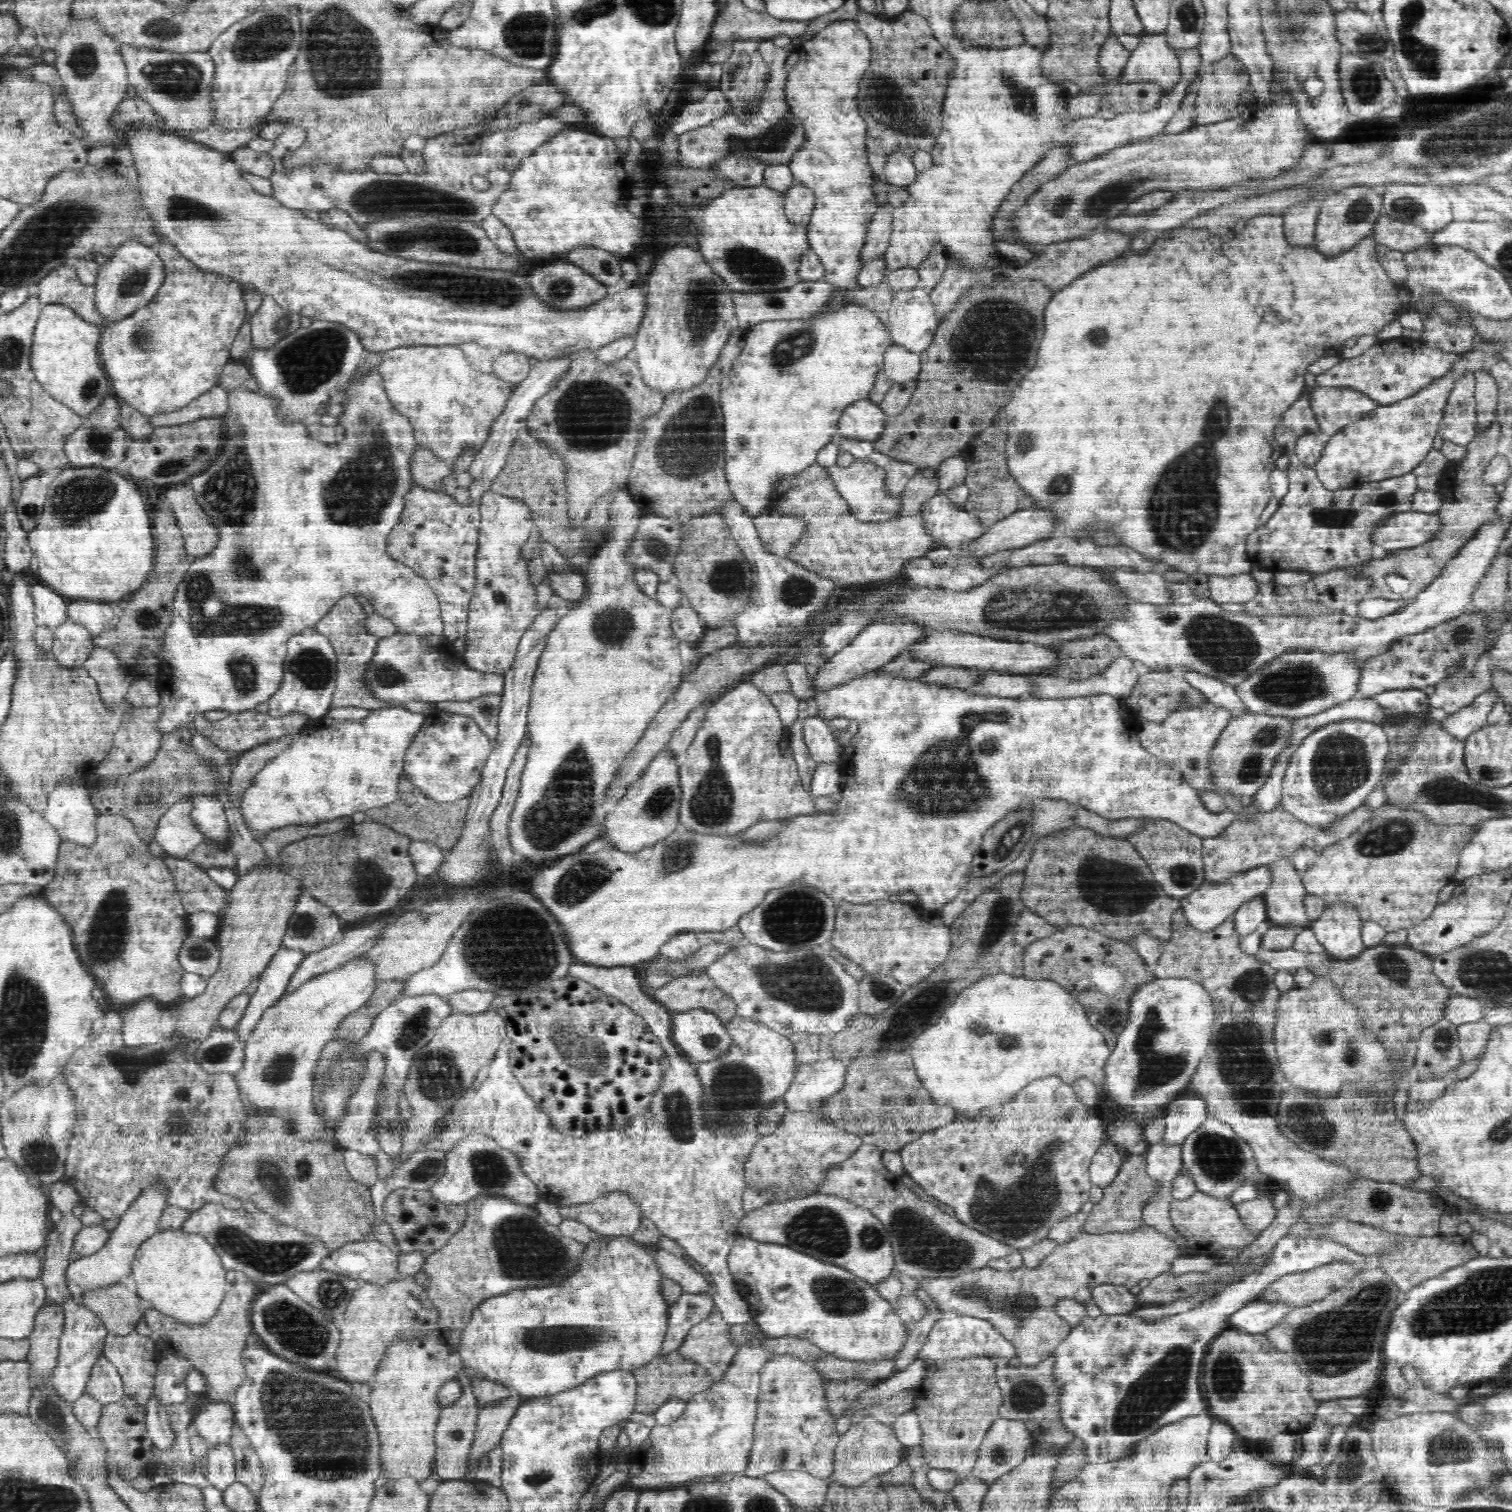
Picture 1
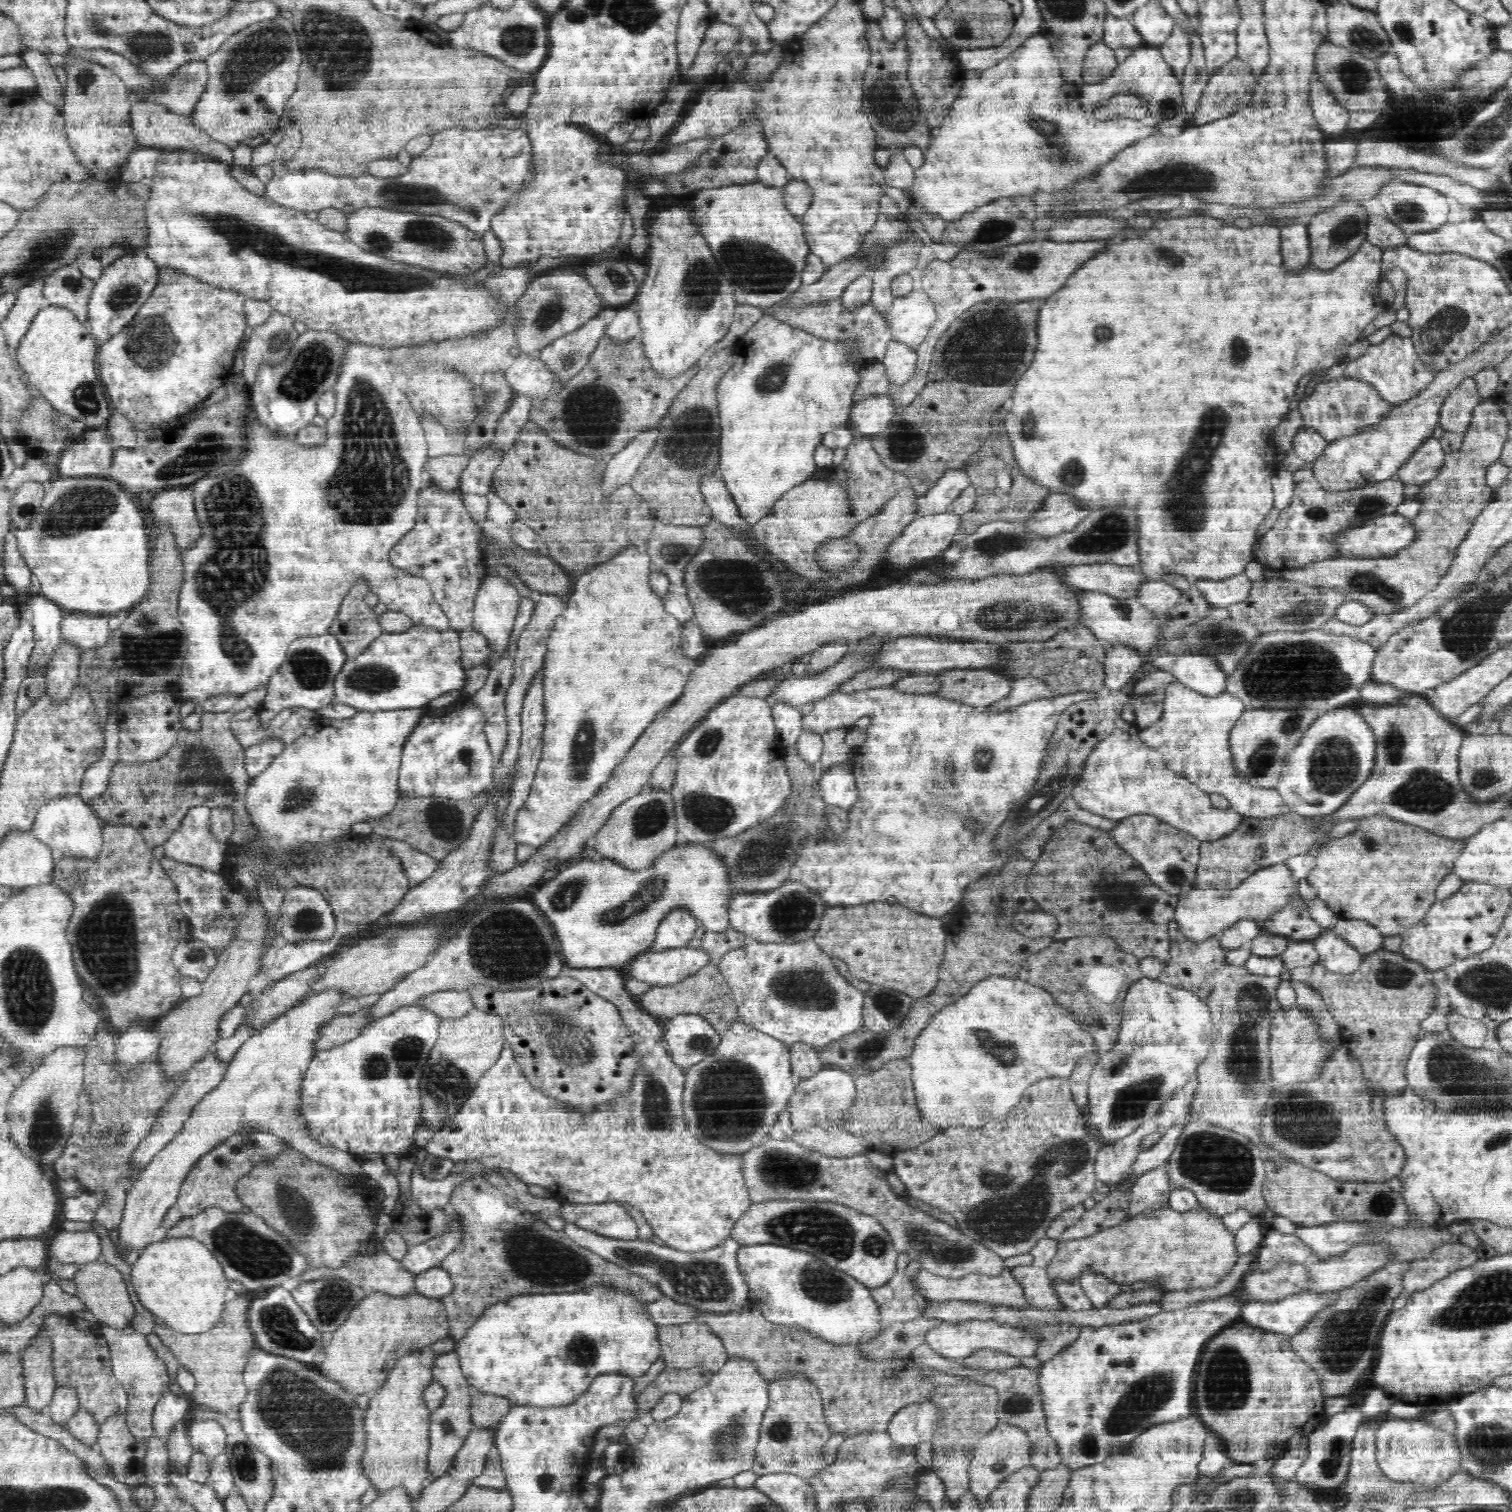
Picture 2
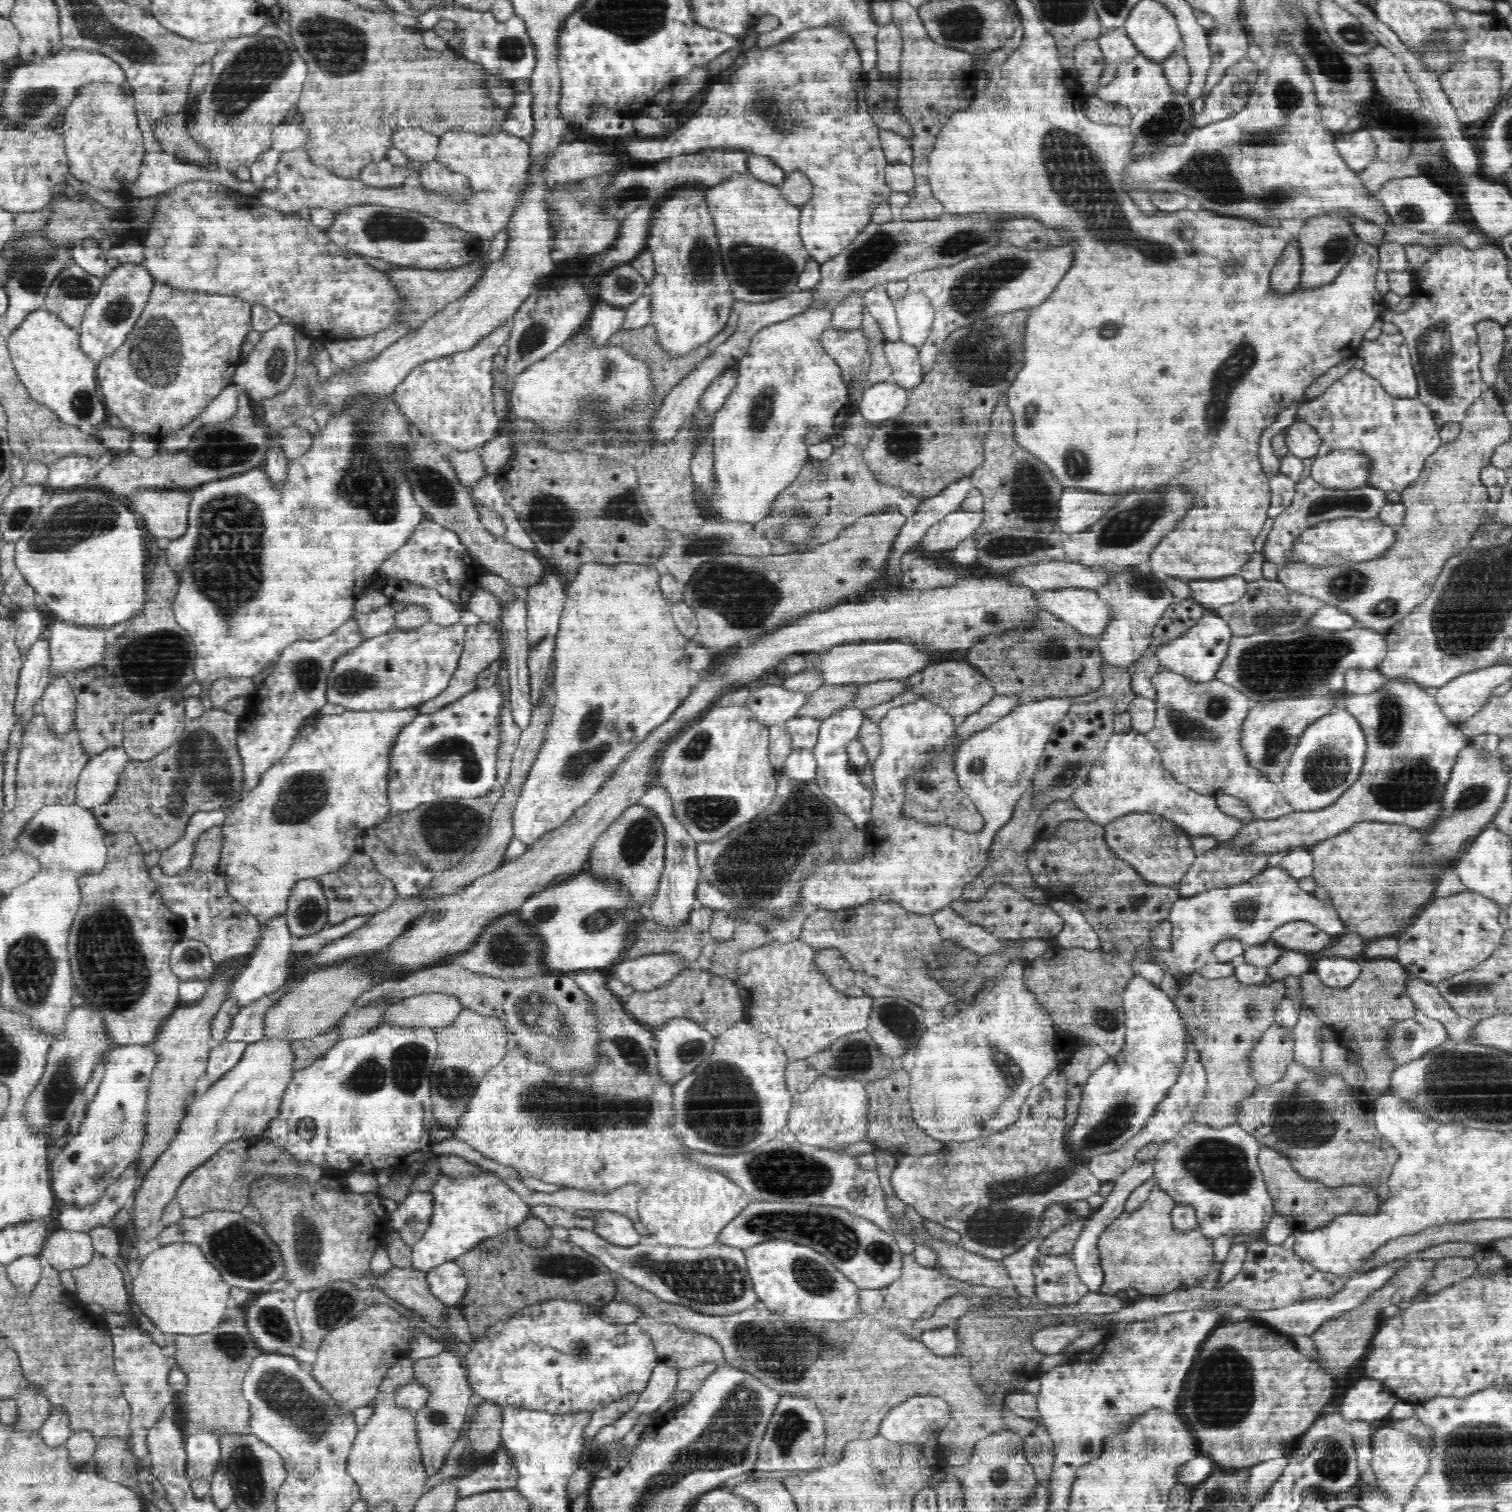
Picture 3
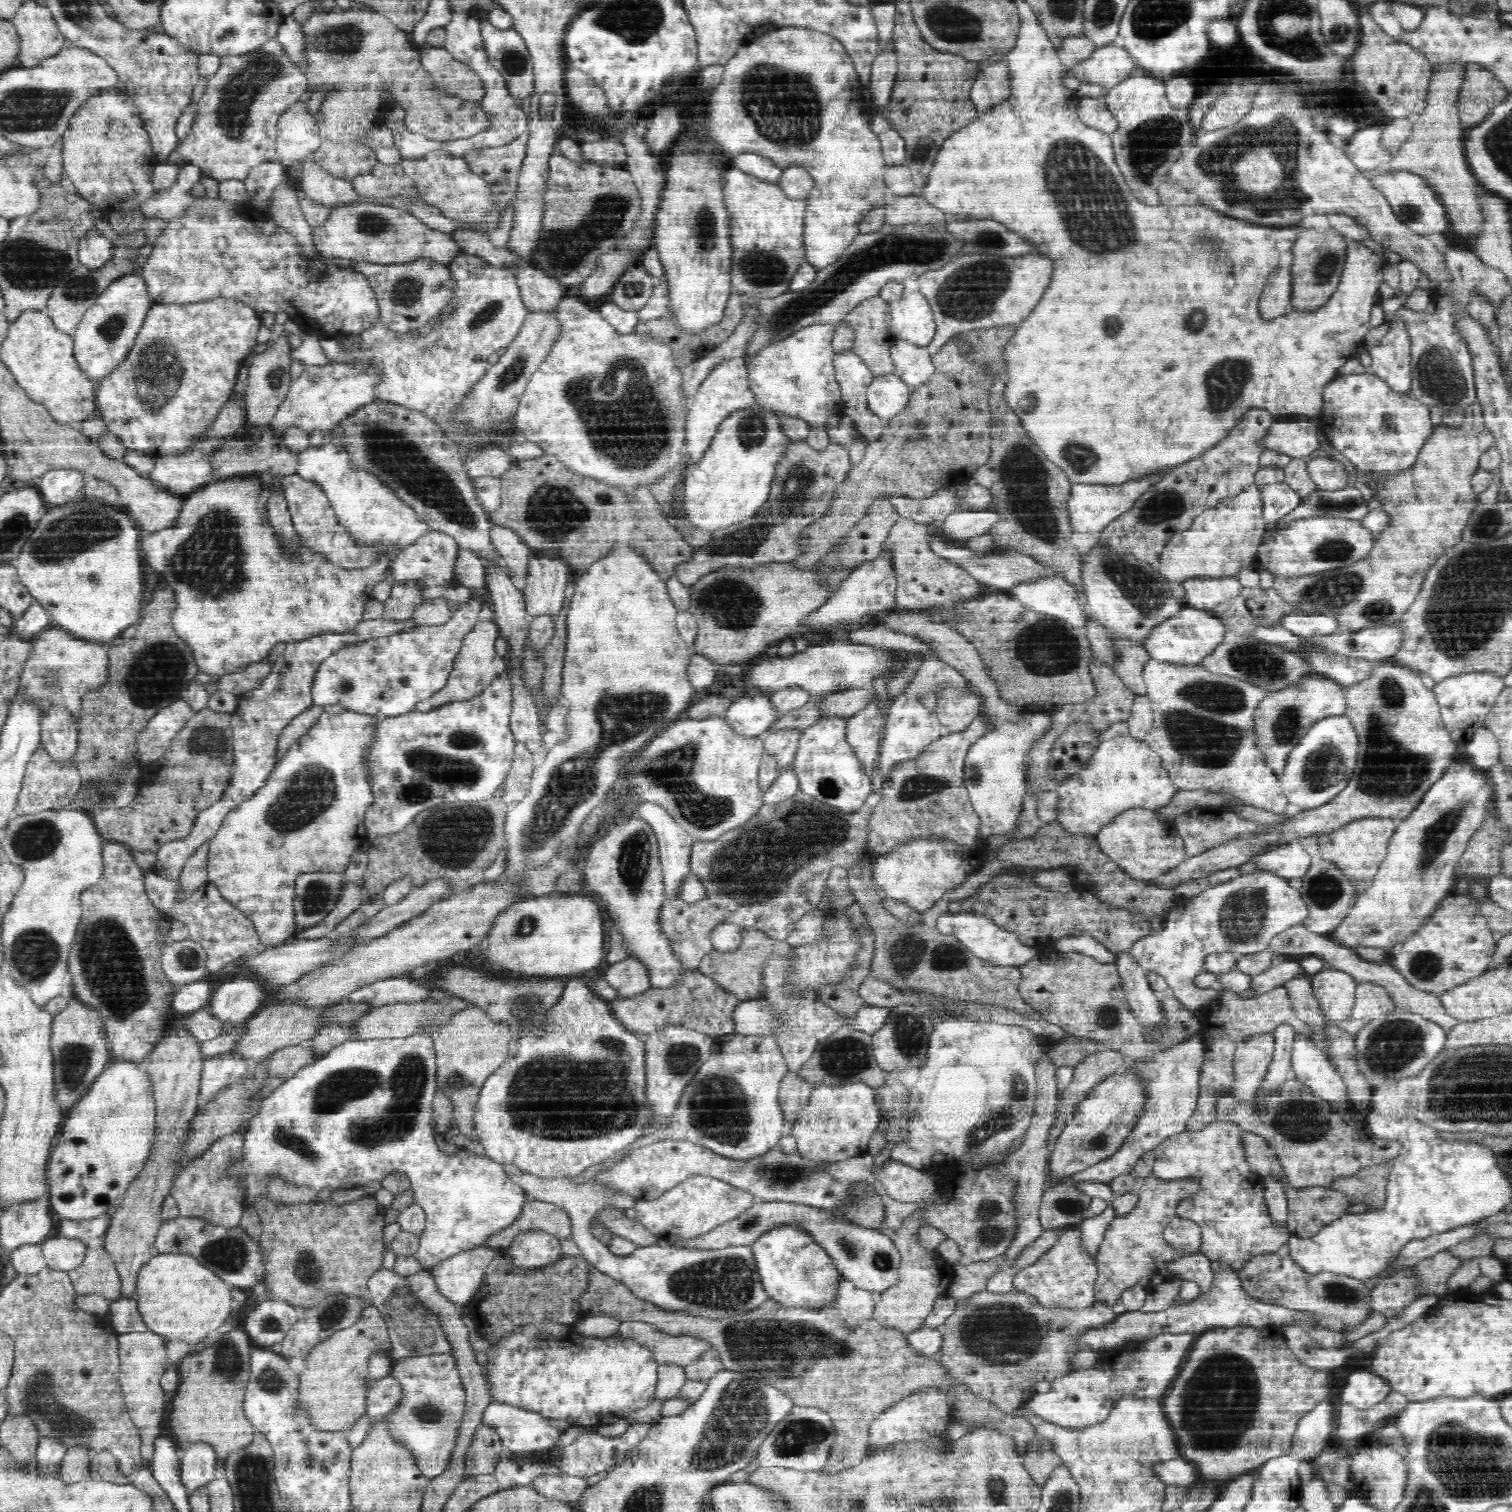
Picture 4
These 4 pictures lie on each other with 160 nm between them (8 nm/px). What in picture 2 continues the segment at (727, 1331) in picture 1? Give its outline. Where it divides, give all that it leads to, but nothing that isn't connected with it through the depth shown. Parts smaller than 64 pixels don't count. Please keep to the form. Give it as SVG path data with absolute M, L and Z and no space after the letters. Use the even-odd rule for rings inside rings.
M706 1320L690 1321L688 1324L669 1329L660 1327L658 1339L661 1344L661 1354L670 1368L690 1368L703 1364L709 1371L716 1374L730 1358L723 1340L713 1332Z

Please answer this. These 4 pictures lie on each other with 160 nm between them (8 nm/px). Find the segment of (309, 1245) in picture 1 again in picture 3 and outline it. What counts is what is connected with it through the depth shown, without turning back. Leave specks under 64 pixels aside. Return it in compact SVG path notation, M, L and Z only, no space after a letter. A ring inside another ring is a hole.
M210 1210L197 1217L181 1218L176 1224L163 1228L156 1240L138 1243L138 1256L141 1259L150 1251L174 1242L199 1245L207 1259L219 1269L223 1279L238 1288L270 1290L272 1284L284 1279L288 1272L283 1253L263 1225L252 1222L240 1212Z

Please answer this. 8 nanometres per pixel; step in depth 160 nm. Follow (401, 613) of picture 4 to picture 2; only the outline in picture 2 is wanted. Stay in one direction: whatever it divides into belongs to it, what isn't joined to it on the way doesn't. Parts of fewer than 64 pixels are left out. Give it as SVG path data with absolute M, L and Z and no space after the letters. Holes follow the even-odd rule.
M362 580L353 586L346 598L342 600L342 604L340 604L340 608L338 608L338 612L333 617L332 624L327 631L340 644L346 661L358 658L383 634L377 624L377 614L365 603L365 597L368 593L368 584Z

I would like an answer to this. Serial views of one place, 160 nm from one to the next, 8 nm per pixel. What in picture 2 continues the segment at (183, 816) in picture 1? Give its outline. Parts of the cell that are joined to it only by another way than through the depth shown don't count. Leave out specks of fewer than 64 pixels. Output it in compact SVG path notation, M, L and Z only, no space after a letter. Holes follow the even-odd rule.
M194 806L187 810L184 818L180 820L178 828L174 828L168 834L168 838L162 842L165 856L186 864L201 866L206 870L222 873L229 854L225 852L225 844L218 840L211 829L211 809L207 806Z

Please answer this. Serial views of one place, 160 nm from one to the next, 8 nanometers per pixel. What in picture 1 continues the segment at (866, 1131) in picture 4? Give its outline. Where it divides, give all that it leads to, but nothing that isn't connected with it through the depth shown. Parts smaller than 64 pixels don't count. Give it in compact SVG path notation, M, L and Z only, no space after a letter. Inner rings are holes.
M835 1057L798 1064L788 1088L782 1094L786 1108L794 1112L818 1112L822 1100L840 1089L844 1082L845 1066L845 1061Z

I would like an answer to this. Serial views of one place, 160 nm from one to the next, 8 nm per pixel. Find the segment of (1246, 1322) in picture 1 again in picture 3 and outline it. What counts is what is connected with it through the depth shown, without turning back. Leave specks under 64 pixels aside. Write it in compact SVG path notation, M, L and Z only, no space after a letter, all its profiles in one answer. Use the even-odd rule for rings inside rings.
M1404 1259L1396 1260L1395 1263L1375 1268L1370 1272L1354 1274L1349 1278L1344 1278L1342 1288L1337 1289L1336 1292L1324 1294L1324 1296L1312 1296L1305 1298L1304 1300L1296 1300L1280 1306L1278 1308L1272 1308L1270 1310L1252 1311L1252 1317L1255 1318L1261 1324L1266 1324L1269 1328L1288 1336L1289 1338L1299 1336L1309 1336L1324 1322L1324 1320L1330 1320L1332 1316L1338 1316L1346 1310L1350 1310L1362 1304L1364 1298L1368 1296L1370 1292L1384 1286L1384 1282L1392 1277L1392 1272L1396 1270L1397 1266L1402 1264Z

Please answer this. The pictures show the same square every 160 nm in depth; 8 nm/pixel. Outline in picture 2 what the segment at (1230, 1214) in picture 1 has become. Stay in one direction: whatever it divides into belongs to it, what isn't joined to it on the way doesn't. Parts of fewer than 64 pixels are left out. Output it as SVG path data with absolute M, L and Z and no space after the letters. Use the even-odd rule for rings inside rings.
M1199 1205L1197 1210L1186 1212L1168 1206L1155 1215L1132 1217L1124 1224L1107 1228L1094 1235L1062 1241L1056 1256L1046 1268L1046 1277L1054 1286L1056 1283L1078 1283L1086 1274L1102 1275L1119 1285L1132 1285L1139 1280L1150 1282L1159 1277L1161 1281L1157 1285L1163 1285L1171 1291L1216 1284L1240 1256L1236 1235L1226 1228L1223 1217L1203 1205ZM1004 1268L1002 1272L989 1274L972 1272L958 1279L936 1276L921 1270L917 1276L917 1284L921 1288L919 1293L924 1296L927 1302L968 1303L968 1306L984 1306L985 1310L990 1310L993 1314L1000 1310L1024 1312L1032 1308L1023 1285L1008 1268ZM1026 1316L1018 1317L1008 1326L1032 1337L1032 1355L1042 1363L1050 1360L1072 1340L1076 1340L1079 1330L1079 1325L1068 1320L1032 1320Z

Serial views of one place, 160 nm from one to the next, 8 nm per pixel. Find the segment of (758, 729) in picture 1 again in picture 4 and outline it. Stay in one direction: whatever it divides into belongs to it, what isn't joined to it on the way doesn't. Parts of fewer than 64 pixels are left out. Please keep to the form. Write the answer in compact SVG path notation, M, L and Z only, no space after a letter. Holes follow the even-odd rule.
M724 714L705 719L690 717L686 722L673 722L657 733L647 743L636 764L626 764L626 770L630 772L630 784L640 788L640 796L644 800L662 805L691 837L698 841L711 841L755 818L764 804L766 790L759 777L764 752L764 735L748 736L740 732Z

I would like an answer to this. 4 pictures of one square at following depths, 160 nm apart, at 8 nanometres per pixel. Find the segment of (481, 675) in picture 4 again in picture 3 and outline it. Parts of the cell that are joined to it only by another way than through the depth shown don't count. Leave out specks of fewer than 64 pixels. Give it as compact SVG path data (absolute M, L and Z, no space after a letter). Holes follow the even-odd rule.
M484 624L468 627L463 656L452 682L444 692L418 707L400 710L346 711L338 714L313 714L313 724L293 740L284 757L272 764L254 788L246 789L243 799L223 820L224 844L216 871L227 877L229 896L244 905L260 924L276 912L284 913L292 887L304 879L314 879L324 873L334 873L355 849L356 836L363 835L373 825L385 821L391 814L389 780L393 746L401 730L420 713L433 713L455 703L468 692L475 691L475 679L494 660L503 655L501 634Z

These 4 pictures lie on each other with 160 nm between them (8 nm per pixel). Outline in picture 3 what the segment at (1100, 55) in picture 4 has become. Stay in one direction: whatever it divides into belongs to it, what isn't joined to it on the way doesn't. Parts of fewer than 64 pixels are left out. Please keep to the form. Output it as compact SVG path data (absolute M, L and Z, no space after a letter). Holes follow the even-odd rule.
M1124 26L1104 29L1097 41L1108 63L1119 64L1122 60L1132 58L1139 52L1138 47L1134 44L1132 37L1127 33Z

